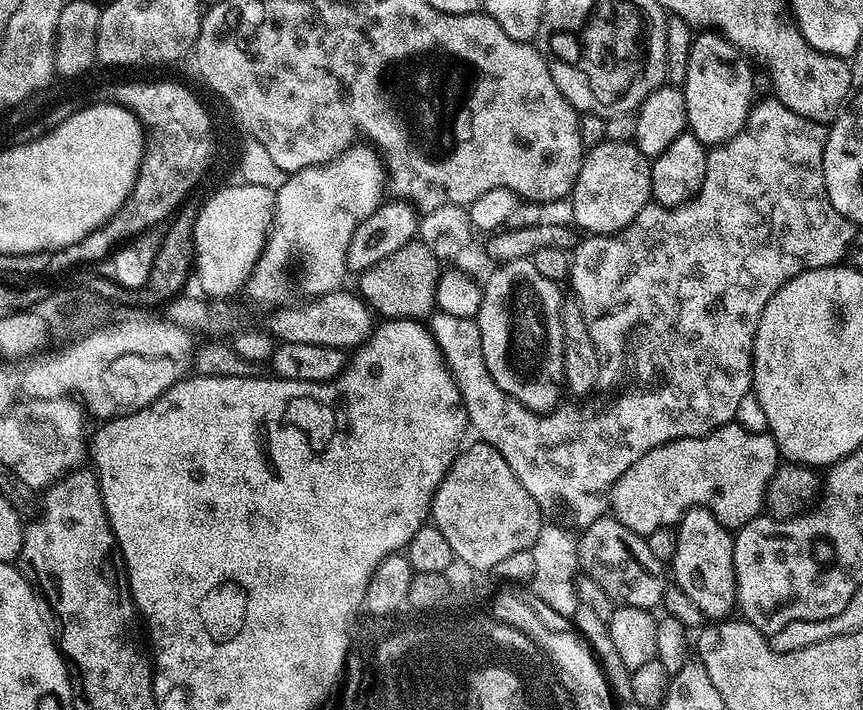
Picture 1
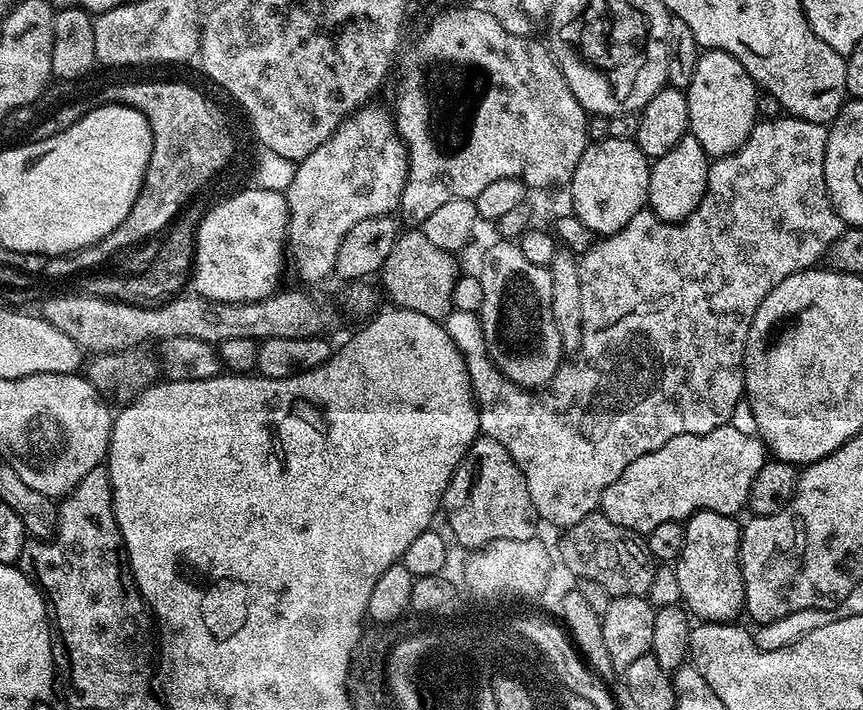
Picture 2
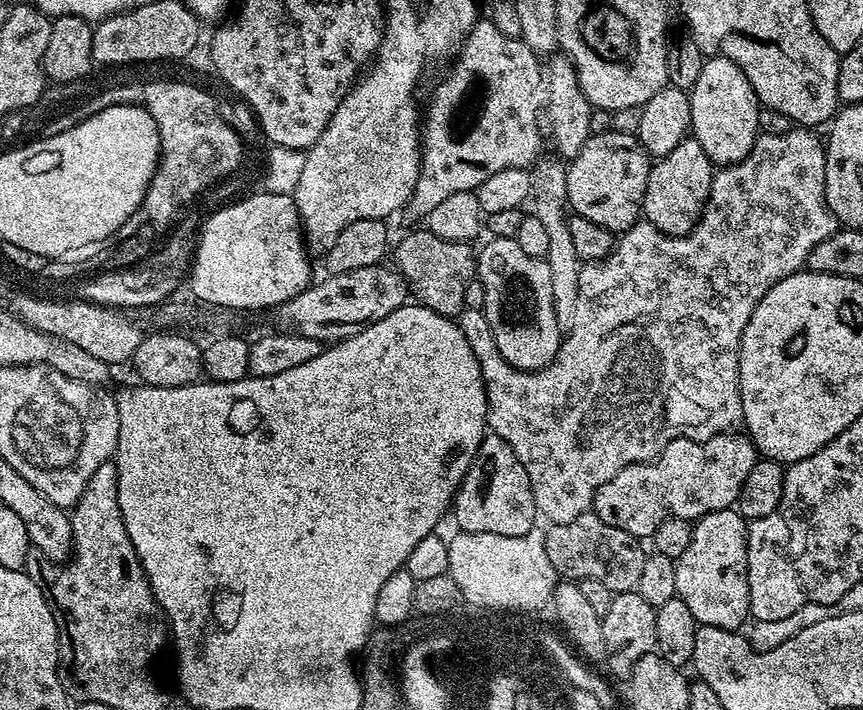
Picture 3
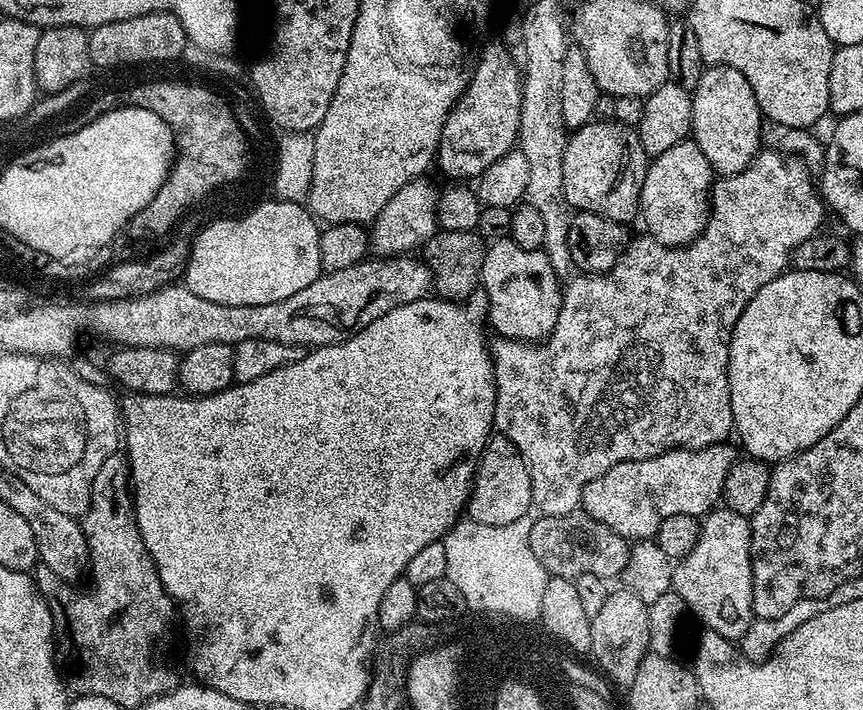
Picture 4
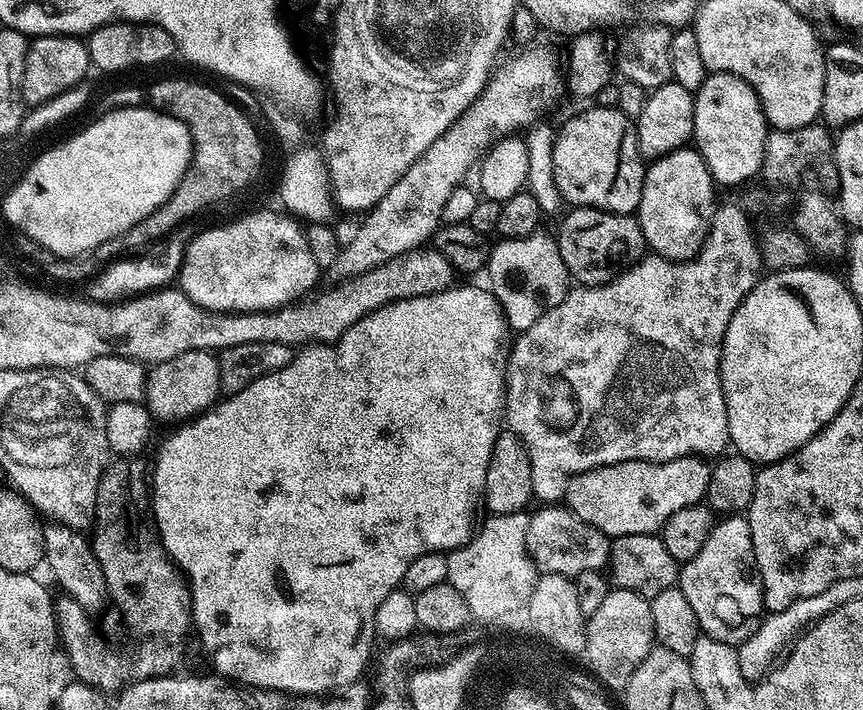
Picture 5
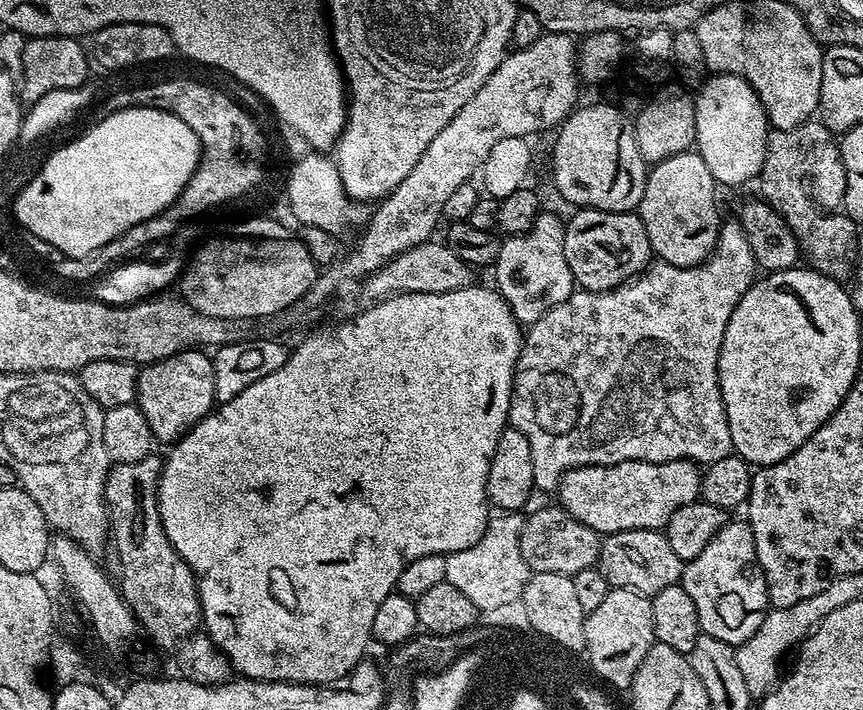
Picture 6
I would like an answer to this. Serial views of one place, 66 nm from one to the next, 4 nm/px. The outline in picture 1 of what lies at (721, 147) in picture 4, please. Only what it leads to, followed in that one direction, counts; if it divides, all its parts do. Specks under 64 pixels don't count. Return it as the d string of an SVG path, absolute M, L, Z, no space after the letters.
M701 31L693 39L690 66L686 66L686 82L682 85L688 115L687 131L693 132L706 146L725 144L744 129L754 103L751 67L753 65L740 49L715 31Z

